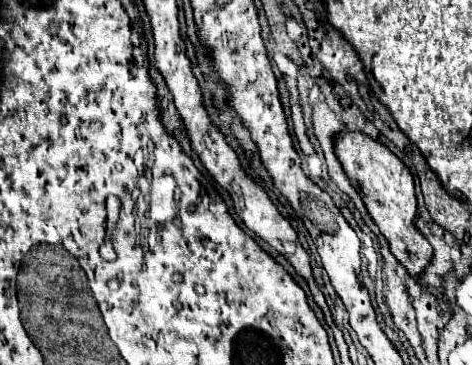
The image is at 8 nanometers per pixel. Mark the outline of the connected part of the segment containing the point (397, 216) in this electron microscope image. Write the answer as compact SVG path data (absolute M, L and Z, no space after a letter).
M345 131L335 137L335 153L341 161L347 177L351 183L357 181L357 189L367 205L369 215L381 229L381 233L387 237L391 245L391 253L395 259L407 269L407 273L417 281L421 273L427 269L427 265L433 259L433 249L429 241L419 233L415 227L417 219L417 199L413 191L413 177L411 171L405 167L405 163L393 155L385 145L379 141L361 135L357 131Z

